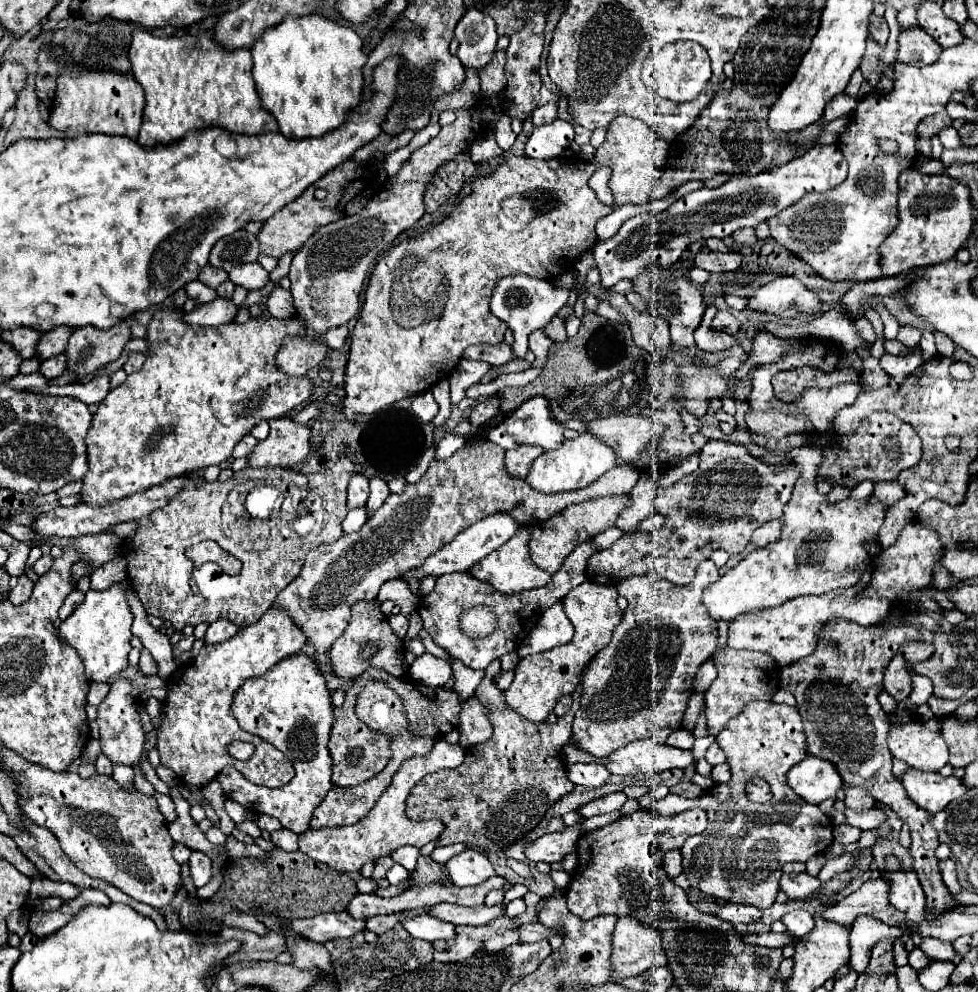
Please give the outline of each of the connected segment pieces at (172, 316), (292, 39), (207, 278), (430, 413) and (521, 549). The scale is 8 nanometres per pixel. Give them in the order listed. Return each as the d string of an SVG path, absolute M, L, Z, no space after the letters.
M158 308L154 318L150 320L148 328L146 328L146 344L148 344L148 352L146 352L146 362L144 366L138 370L138 372L132 372L128 374L126 382L112 388L108 392L108 396L100 402L98 406L98 412L94 414L94 420L92 420L92 428L88 430L88 436L86 436L86 444L88 444L88 472L84 476L84 488L82 488L82 496L84 496L84 502L88 504L108 504L112 500L118 500L118 498L124 498L124 496L130 496L134 492L142 492L150 486L156 486L156 484L162 484L170 478L176 478L176 476L184 476L184 474L192 474L192 472L198 472L200 468L208 468L212 464L220 464L224 460L228 460L232 456L232 450L234 446L262 420L270 420L270 418L280 418L284 416L288 410L292 410L294 406L302 404L304 400L310 398L312 394L312 380L308 376L288 376L284 374L282 370L278 370L276 366L276 354L278 354L278 348L282 348L286 336L290 338L306 338L306 322L304 320L298 320L296 316L288 318L288 320L278 320L278 318L270 318L270 320L262 320L262 318L248 318L248 322L244 324L238 324L238 322L228 322L228 324L222 324L218 328L214 326L196 326L196 324L188 324L184 322L182 318L186 316L186 312L182 308Z
M322 14L310 16L284 16L284 20L268 28L262 38L252 46L254 58L254 80L262 106L274 114L278 120L280 132L288 138L308 138L322 136L338 128L346 120L346 112L360 102L364 88L362 68L366 64L366 54L362 50L362 38L346 24L340 24Z
M206 266L206 268L202 268L202 272L200 272L200 276L198 276L204 284L208 284L210 288L216 288L218 284L222 284L222 282L226 282L228 280L228 272L226 270L222 270L222 268L214 268L214 266Z
M416 394L412 398L412 412L422 420L422 422L432 422L434 416L438 414L438 404L432 394Z
M520 526L518 532L504 546L500 546L494 554L488 554L480 562L476 562L470 568L470 574L482 582L492 584L502 594L518 594L518 592L532 590L532 588L542 588L550 582L550 576L552 576L550 572L542 572L540 568L534 568L530 560L530 528L526 526Z

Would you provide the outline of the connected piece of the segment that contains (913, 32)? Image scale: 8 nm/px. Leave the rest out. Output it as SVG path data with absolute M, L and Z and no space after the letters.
M902 28L898 36L898 62L912 64L912 66L928 66L934 64L940 56L942 48L938 42L926 34L922 28Z

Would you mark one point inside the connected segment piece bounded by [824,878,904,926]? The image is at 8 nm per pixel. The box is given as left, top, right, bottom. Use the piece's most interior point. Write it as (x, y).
(871, 898)

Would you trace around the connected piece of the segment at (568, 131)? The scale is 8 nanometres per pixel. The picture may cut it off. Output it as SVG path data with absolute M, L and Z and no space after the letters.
M556 118L542 128L534 128L532 136L526 142L526 156L532 158L556 158L560 156L574 140L574 126L566 120Z

